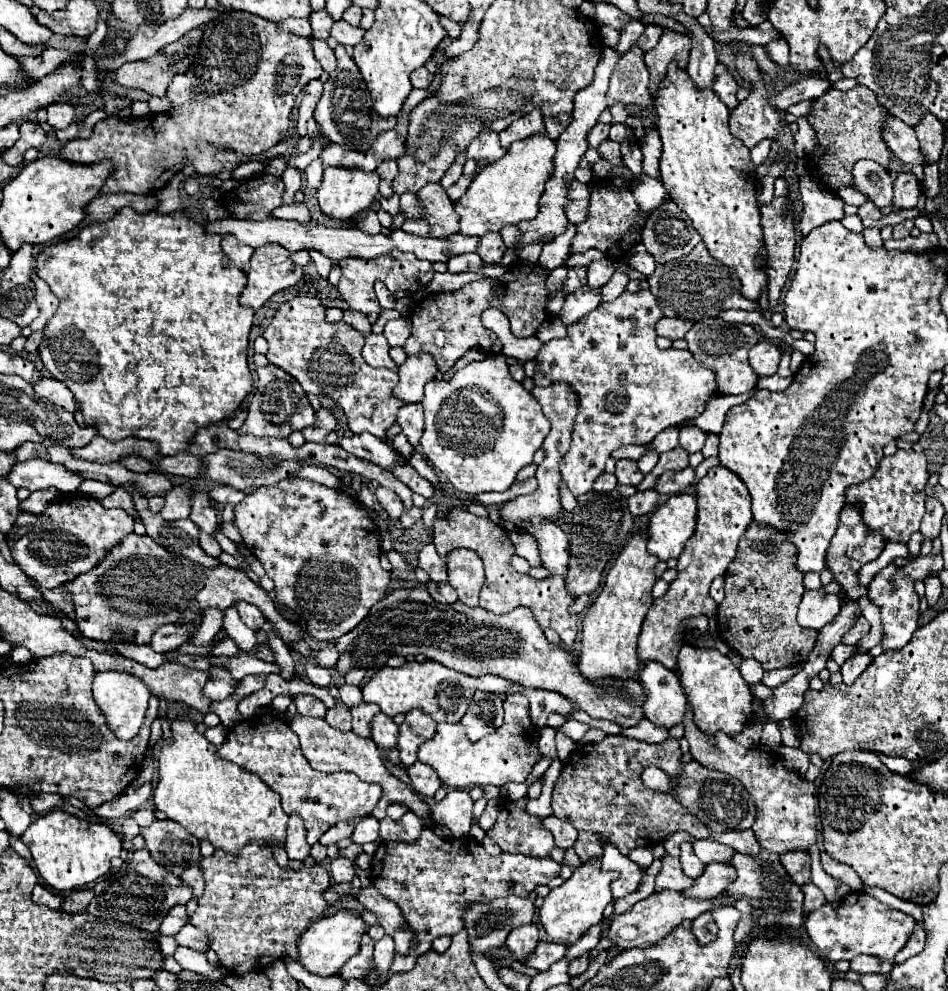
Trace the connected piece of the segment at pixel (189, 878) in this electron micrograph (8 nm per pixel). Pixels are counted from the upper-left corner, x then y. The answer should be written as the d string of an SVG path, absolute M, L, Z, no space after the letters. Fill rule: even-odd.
M202 859L194 861L194 863L182 873L182 881L188 883L188 885L194 889L194 897L196 897L196 899L198 899L198 897L202 895L202 891L204 891L204 877L202 877L202 871L200 871L200 861L202 861Z

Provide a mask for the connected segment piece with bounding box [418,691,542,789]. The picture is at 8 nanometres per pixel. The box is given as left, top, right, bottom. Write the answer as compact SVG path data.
M506 693L504 697L504 725L492 733L492 735L486 735L482 737L480 741L470 741L466 737L466 731L462 729L460 723L438 723L438 731L434 735L434 739L426 741L426 745L420 747L418 751L418 759L426 765L430 765L438 777L442 779L442 783L446 787L452 787L452 789L468 789L468 787L474 787L474 785L496 785L496 787L502 787L506 783L524 783L526 777L530 775L532 767L540 761L542 753L538 751L538 729L536 725L532 723L530 719L530 705L528 705L528 699L522 695L522 693Z

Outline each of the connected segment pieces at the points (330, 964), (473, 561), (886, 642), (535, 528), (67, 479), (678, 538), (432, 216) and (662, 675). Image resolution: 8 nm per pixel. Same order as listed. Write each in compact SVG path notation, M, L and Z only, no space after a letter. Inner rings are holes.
M342 909L330 917L322 917L304 931L300 945L298 945L298 949L300 949L298 961L314 975L336 975L340 971L340 967L352 955L356 955L360 951L360 937L366 931L368 931L368 925L360 917L360 913L354 909Z
M456 549L448 561L448 583L456 589L458 601L478 607L478 593L484 585L484 567L480 557L470 549Z
M890 563L888 567L884 567L874 581L868 587L868 599L880 607L880 615L882 615L882 625L884 625L884 639L882 639L882 647L888 649L902 649L910 639L912 633L918 629L918 595L914 593L914 583L908 577L898 575L896 577L896 587L892 585L892 581L888 579L894 571L898 571L898 567L894 563Z
M532 517L522 527L530 533L540 549L540 559L550 575L566 577L566 561L570 559L570 543L566 533L556 525L540 517Z
M30 459L24 463L16 463L6 477L14 487L34 492L48 487L56 489L78 489L84 481L80 473L68 471L64 465L54 465L44 459Z
M682 493L662 503L650 519L648 551L660 561L678 557L696 529L696 493Z
M442 187L436 189L420 189L418 193L420 205L422 205L422 219L428 221L430 233L428 237L446 239L460 231L458 227L458 215L454 213L454 203L446 195ZM444 195L444 197L440 197Z
M648 663L640 675L642 687L646 689L646 717L664 729L672 729L682 721L686 709L686 695L678 683L678 677L672 669L666 669L658 663Z

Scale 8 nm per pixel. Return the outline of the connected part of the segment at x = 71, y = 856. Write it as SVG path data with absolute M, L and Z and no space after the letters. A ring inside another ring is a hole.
M60 809L36 817L24 831L22 841L28 845L42 879L56 891L72 891L106 875L110 859L118 857L122 851L122 837L114 833L112 827L78 819Z

